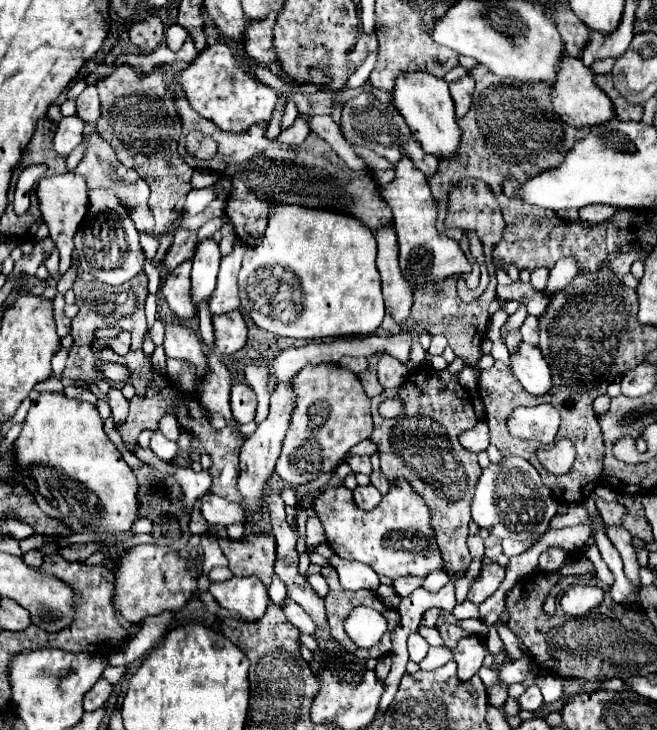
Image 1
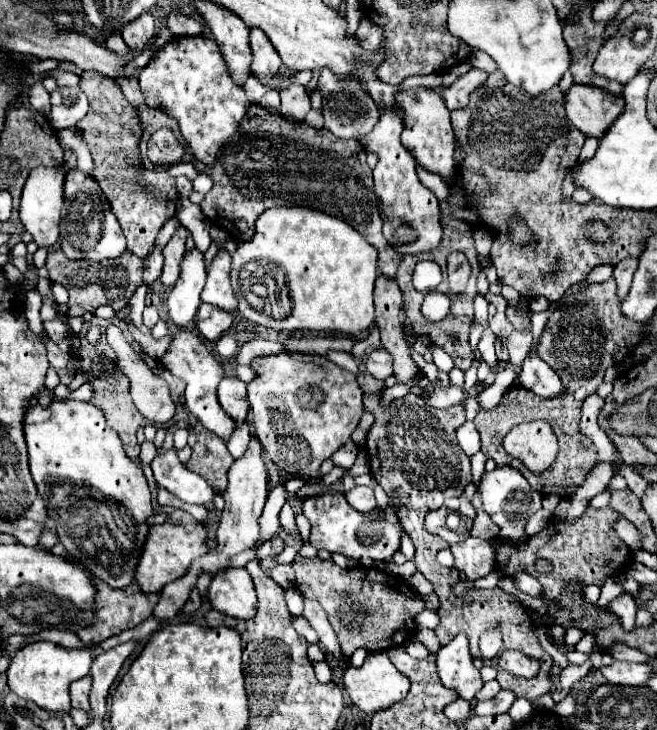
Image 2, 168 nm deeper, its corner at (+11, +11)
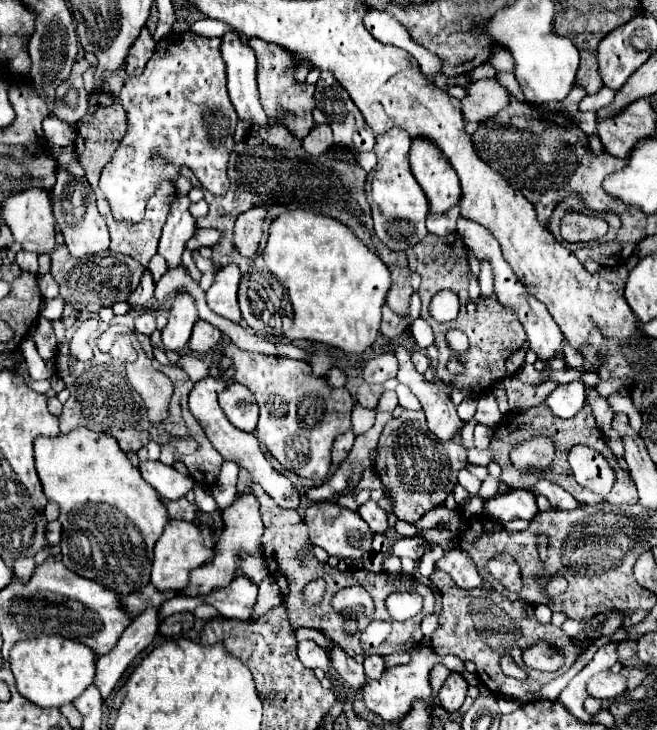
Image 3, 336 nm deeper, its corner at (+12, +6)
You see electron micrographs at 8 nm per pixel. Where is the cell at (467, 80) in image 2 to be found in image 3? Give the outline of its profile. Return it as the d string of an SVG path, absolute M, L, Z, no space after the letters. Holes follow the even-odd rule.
M494 78L470 82L466 90L468 90L468 98L460 102L466 122L478 122L496 114L508 104L510 98L510 92L502 88Z

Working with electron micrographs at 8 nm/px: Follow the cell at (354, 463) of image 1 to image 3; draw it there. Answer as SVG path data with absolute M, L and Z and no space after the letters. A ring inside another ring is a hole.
M346 432L346 434L336 438L334 448L332 448L332 462L334 462L334 466L340 466L348 458L348 454L352 450L352 444L354 444L352 432Z

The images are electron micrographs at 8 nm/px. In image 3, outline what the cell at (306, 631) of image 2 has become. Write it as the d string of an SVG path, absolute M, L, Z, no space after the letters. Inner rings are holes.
M314 640L298 642L298 658L306 668L322 668L322 670L330 668L328 652L322 646L318 646Z

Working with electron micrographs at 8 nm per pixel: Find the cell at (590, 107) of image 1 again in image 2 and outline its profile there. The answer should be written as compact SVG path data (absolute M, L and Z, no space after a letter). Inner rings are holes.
M573 85L565 93L565 111L569 121L587 137L601 137L623 113L625 99L605 89Z

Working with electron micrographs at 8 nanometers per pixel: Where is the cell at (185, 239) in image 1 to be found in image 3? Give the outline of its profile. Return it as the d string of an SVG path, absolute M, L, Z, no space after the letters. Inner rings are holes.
M146 270L142 280L140 280L140 284L138 284L138 288L128 298L128 302L132 306L144 306L144 304L152 302L152 298L154 298L154 278L152 278L150 270Z

